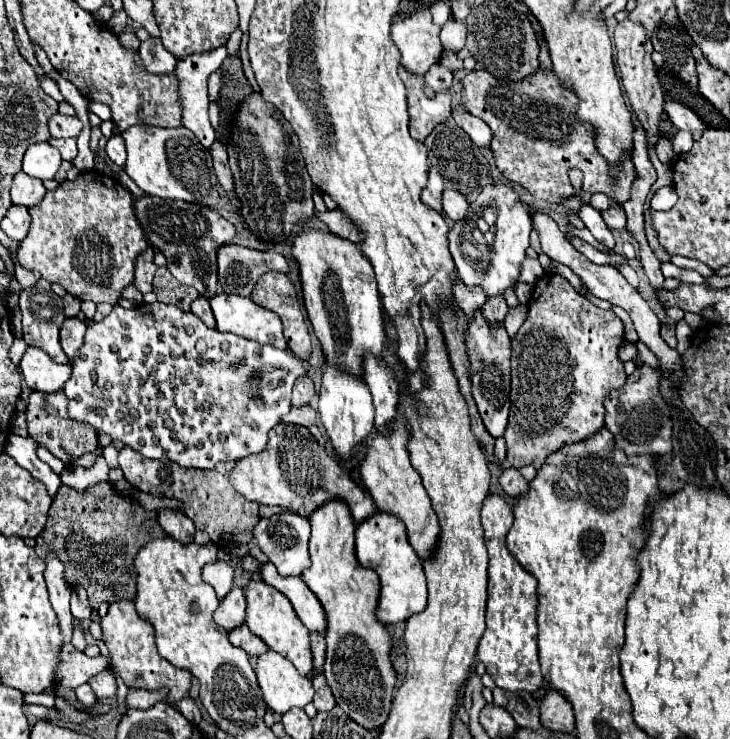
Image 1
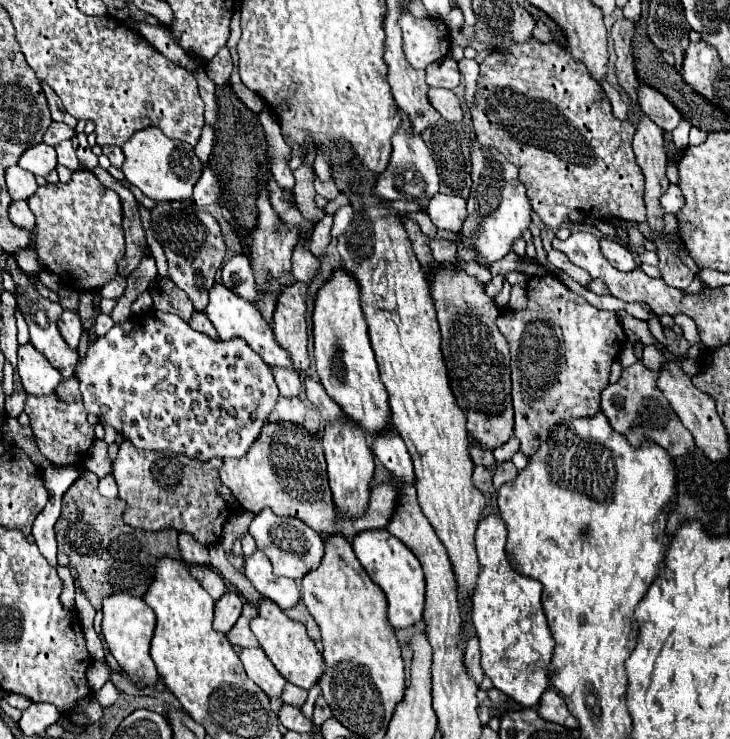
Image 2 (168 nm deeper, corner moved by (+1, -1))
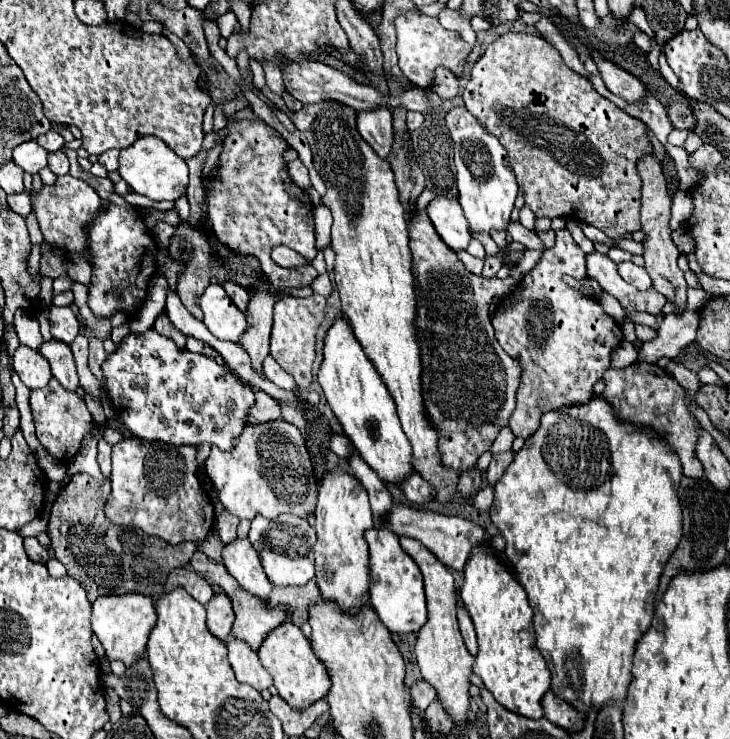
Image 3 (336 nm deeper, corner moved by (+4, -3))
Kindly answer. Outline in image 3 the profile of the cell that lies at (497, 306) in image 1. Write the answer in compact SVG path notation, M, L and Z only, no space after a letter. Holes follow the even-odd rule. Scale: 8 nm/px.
M486 256L486 258L484 258L484 272L482 272L482 276L492 278L492 276L496 276L496 272L498 272L500 268L502 268L502 262L500 262L498 256Z

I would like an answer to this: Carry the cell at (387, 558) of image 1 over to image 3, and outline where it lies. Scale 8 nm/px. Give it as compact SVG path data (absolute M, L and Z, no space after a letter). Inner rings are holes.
M374 526L364 534L370 546L370 598L382 624L394 634L418 632L426 624L426 600L422 574L416 562L402 550L398 534L384 526Z

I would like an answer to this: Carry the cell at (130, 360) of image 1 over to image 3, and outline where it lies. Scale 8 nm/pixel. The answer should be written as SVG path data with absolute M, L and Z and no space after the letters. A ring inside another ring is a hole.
M154 328L140 336L126 336L114 354L110 354L102 366L106 374L107 393L112 406L128 426L128 430L140 440L160 440L174 446L190 444L198 446L202 442L216 444L220 450L230 450L232 440L238 438L246 426L248 408L254 404L254 390L246 386L228 366L218 366L212 358L194 354L188 350L178 350L176 344L160 336Z

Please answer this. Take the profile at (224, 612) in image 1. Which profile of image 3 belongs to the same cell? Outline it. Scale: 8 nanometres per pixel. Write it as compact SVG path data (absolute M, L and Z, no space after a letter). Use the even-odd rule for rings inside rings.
M214 594L212 600L206 604L208 610L208 620L206 626L208 630L218 638L218 640L226 640L234 622L234 612L232 612L232 604L230 598L226 594Z

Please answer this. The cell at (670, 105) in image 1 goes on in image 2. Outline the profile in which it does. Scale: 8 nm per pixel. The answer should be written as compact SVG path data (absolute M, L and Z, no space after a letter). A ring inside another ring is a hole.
M641 84L641 88L639 88L639 102L641 102L643 112L645 112L659 128L663 128L663 130L667 130L667 132L675 130L675 128L683 122L681 112L677 112L677 108L673 108L673 104L671 104L661 92L657 92L657 90L651 88L651 86Z

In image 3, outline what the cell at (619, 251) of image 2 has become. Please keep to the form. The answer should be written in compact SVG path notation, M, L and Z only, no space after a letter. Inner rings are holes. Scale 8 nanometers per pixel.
M622 262L622 264L618 264L618 272L620 272L620 276L622 276L628 284L632 284L632 286L638 288L638 290L648 290L648 288L652 288L652 280L650 280L650 276L646 274L646 270L640 268L640 266L636 266L636 264L632 264L632 262Z

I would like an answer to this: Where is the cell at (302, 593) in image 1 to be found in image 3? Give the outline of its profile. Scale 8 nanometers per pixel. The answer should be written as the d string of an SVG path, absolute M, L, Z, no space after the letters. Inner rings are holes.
M236 538L230 544L224 544L222 562L224 562L226 570L238 580L238 584L244 590L258 594L262 598L266 598L270 594L272 584L268 582L268 578L260 566L260 558L258 558L254 546L250 546L248 538Z

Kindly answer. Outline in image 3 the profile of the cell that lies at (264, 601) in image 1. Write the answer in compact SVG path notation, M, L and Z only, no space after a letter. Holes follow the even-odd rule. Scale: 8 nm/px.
M286 622L286 624L278 626L276 630L272 630L266 636L266 640L262 642L258 656L260 656L262 666L272 674L278 694L288 702L288 706L292 710L304 710L304 708L312 706L316 700L326 698L326 694L330 690L328 670L326 670L324 662L314 654L310 640L302 634L302 630L296 624Z

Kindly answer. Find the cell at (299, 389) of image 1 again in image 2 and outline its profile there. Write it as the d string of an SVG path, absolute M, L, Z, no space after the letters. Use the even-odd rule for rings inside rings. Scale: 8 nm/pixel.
M273 368L275 372L275 382L281 390L281 396L285 398L293 398L293 396L299 396L301 394L301 376L299 372L293 372L293 370L285 370L285 368Z

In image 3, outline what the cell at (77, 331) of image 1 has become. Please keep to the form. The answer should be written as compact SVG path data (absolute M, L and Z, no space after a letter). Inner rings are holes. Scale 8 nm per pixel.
M52 306L50 308L50 328L52 328L50 330L52 336L64 344L70 344L76 338L76 334L80 332L78 320L68 306L64 306L64 308Z

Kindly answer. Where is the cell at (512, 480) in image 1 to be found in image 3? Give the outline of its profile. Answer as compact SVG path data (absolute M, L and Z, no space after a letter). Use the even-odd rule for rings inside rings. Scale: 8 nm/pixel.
M512 450L510 452L500 452L500 454L494 454L492 456L492 462L490 462L488 470L486 470L486 478L488 478L488 482L492 486L500 480L500 476L504 474L504 470L512 462L512 458L514 458L514 452Z

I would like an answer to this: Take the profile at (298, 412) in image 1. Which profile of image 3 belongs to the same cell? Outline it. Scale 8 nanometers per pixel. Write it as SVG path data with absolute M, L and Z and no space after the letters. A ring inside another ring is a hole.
M254 390L254 406L250 408L250 416L248 422L253 425L262 424L262 422L270 422L270 420L280 420L280 406L278 402L268 396L262 390Z

